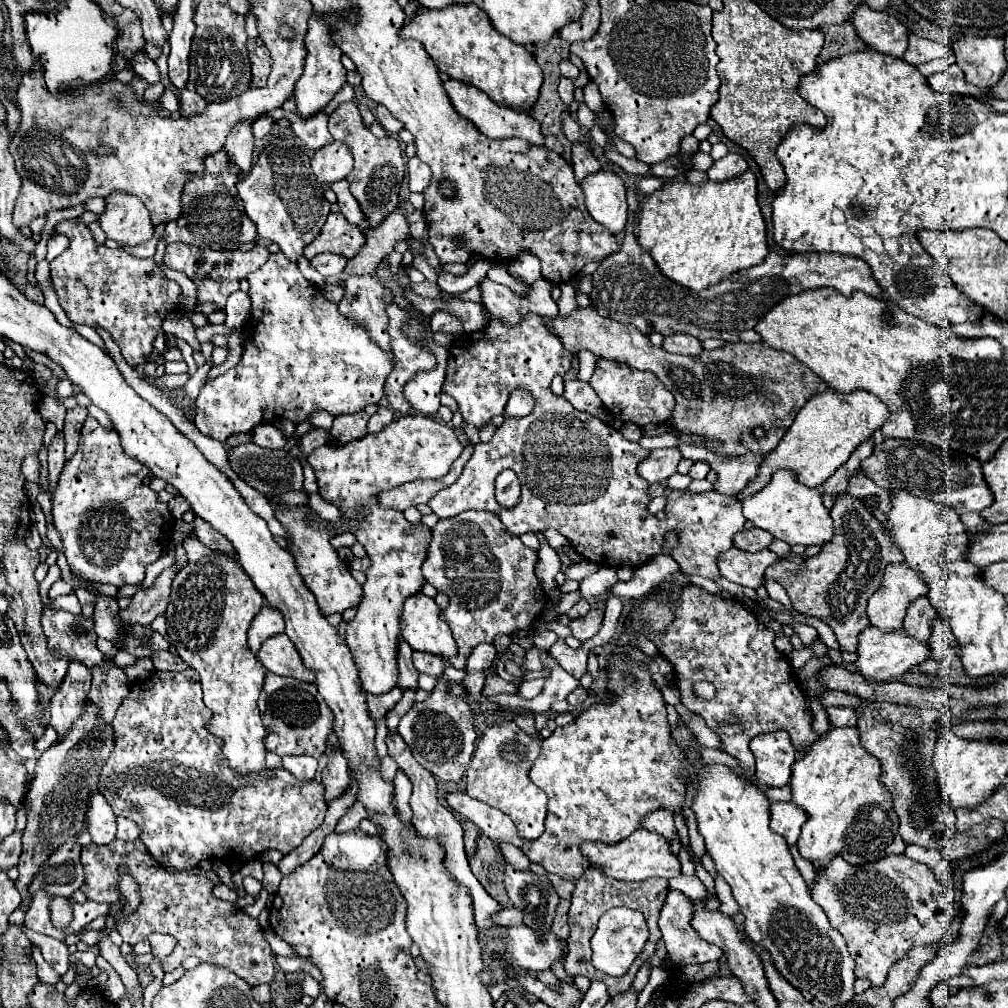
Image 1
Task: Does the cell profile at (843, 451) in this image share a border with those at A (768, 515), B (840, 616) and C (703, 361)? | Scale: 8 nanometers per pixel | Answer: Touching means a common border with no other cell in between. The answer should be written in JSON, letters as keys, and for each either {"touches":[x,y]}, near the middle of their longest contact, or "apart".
{"A":{"touches":[793,476]},"B":{"touches":[845,461]},"C":{"touches":[794,418]}}

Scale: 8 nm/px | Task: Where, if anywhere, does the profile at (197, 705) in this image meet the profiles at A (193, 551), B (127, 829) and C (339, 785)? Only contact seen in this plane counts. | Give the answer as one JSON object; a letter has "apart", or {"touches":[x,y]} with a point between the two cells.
{"A":"apart","B":{"touches":[133,822]},"C":{"touches":[323,793]}}

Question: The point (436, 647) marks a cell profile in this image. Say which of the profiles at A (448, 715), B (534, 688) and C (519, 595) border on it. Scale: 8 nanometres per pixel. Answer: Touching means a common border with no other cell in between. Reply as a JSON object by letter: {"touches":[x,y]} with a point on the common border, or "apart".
{"A":"apart","B":"apart","C":{"touches":[451,634]}}

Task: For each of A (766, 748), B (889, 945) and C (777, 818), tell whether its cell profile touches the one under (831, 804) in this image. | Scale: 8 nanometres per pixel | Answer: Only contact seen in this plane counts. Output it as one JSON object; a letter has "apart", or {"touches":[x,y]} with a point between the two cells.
{"A":{"touches":[790,770]},"B":{"touches":[857,865]},"C":{"touches":[805,819]}}

